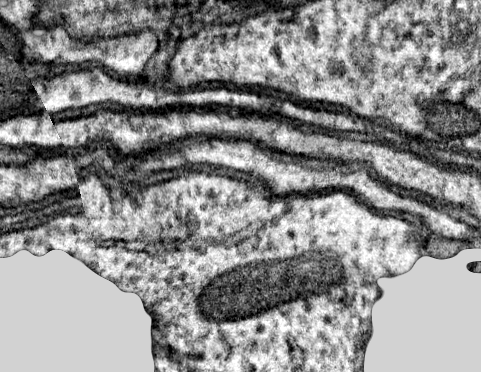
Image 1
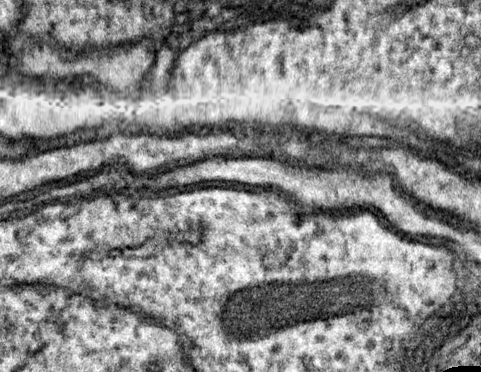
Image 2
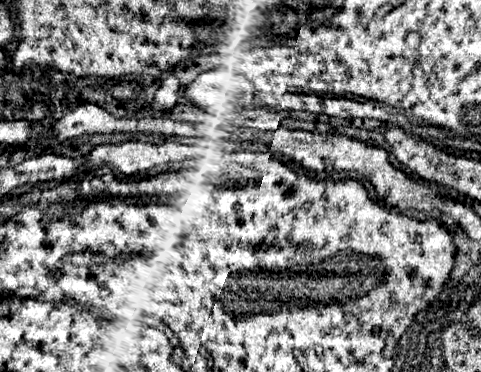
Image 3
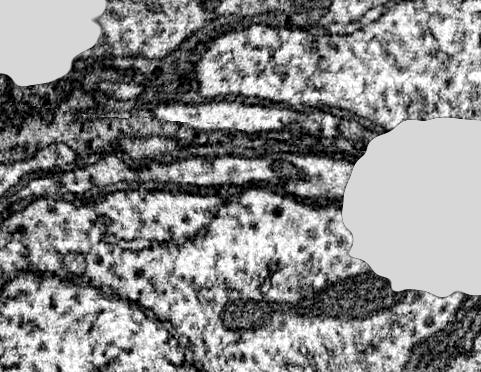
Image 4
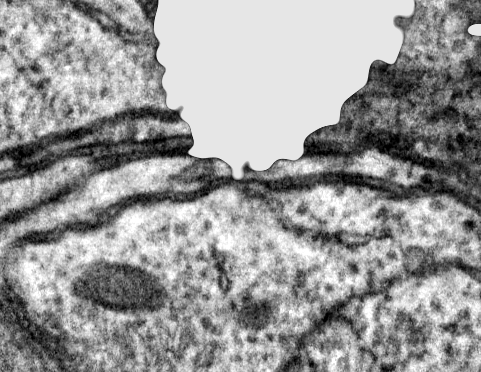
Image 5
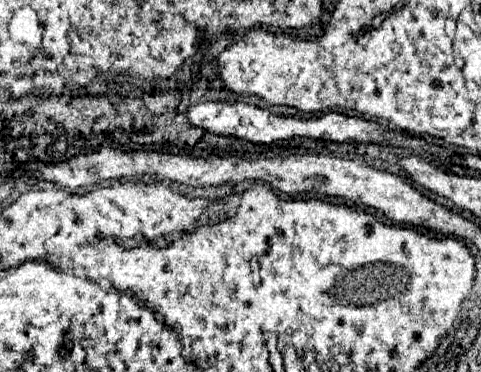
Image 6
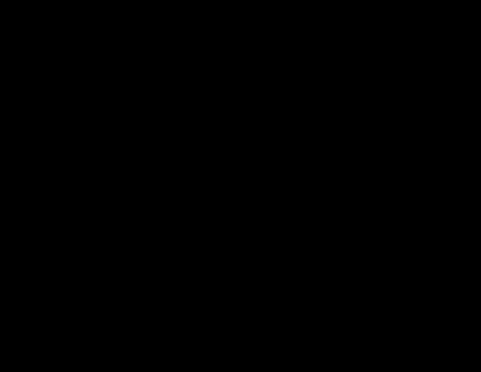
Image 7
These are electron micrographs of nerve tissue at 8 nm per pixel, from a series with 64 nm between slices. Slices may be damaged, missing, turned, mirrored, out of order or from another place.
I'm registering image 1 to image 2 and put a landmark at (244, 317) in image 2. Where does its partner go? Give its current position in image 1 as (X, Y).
(224, 299)

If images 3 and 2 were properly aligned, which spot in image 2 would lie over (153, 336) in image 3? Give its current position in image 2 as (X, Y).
(169, 336)

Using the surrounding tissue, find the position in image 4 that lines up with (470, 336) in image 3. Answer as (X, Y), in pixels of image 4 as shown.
(468, 358)

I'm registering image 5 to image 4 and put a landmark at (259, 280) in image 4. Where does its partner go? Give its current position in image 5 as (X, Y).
(231, 274)

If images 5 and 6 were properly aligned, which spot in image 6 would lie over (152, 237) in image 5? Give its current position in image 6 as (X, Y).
(328, 237)

